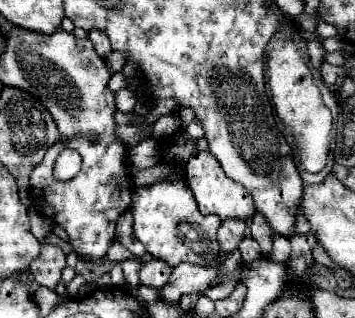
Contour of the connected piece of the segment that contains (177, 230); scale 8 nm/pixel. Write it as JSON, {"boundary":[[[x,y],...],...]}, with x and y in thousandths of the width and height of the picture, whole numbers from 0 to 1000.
{"boundary":[[[518,566],[439,572],[428,585],[389,591],[372,610],[366,660],[377,673],[377,736],[434,811],[456,811],[479,836],[501,836],[507,824],[592,836],[608,824],[620,792],[608,767],[608,723],[625,692],[608,679],[575,679],[552,660],[552,629]]]}

